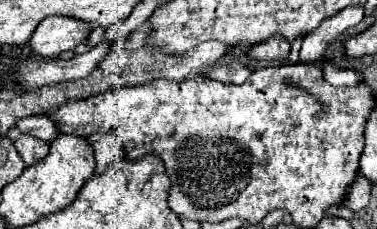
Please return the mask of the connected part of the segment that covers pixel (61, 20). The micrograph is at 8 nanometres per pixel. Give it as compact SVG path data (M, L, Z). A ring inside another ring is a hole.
M45 17L31 35L29 47L41 57L57 57L63 51L75 49L89 35L91 27L73 17Z

